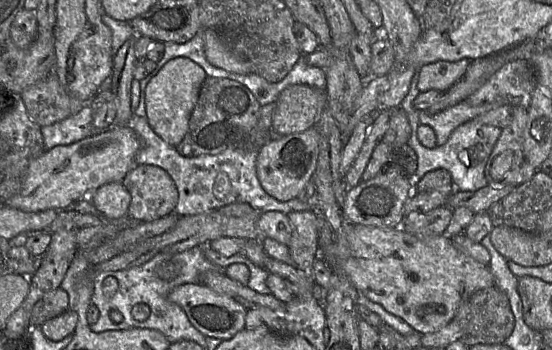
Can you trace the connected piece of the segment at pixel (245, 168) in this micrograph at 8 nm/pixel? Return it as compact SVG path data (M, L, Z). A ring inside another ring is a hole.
M276 102L261 107L254 131L253 146L255 150L227 149L218 155L202 155L191 158L180 155L175 147L161 139L149 126L146 117L139 117L133 113L128 126L135 131L141 142L141 148L135 157L135 164L158 166L169 174L178 191L178 201L174 212L179 217L216 211L232 203L247 203L253 210L259 212L277 211L284 214L313 209L314 202L301 202L298 198L287 202L276 200L265 192L258 180L257 155L261 147L271 140L272 115L275 108Z

